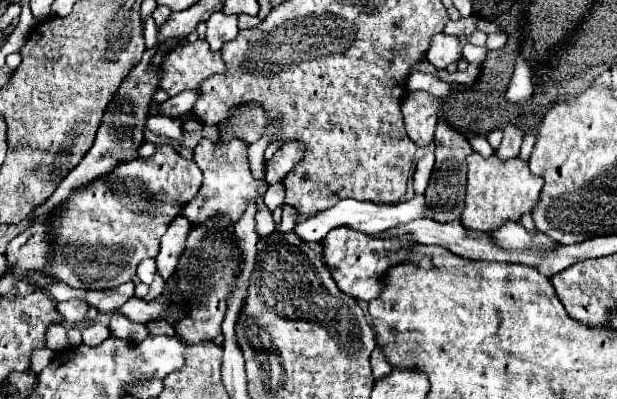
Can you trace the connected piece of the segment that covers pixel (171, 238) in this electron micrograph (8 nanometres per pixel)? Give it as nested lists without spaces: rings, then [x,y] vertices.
[[[179,213],[173,219],[173,223],[169,225],[165,237],[161,239],[161,249],[159,249],[159,255],[155,259],[157,259],[157,269],[159,269],[159,273],[163,275],[165,281],[175,271],[177,259],[179,259],[179,255],[185,249],[185,239],[189,235],[189,229],[191,227],[189,227],[189,223],[185,223],[185,215]]]

